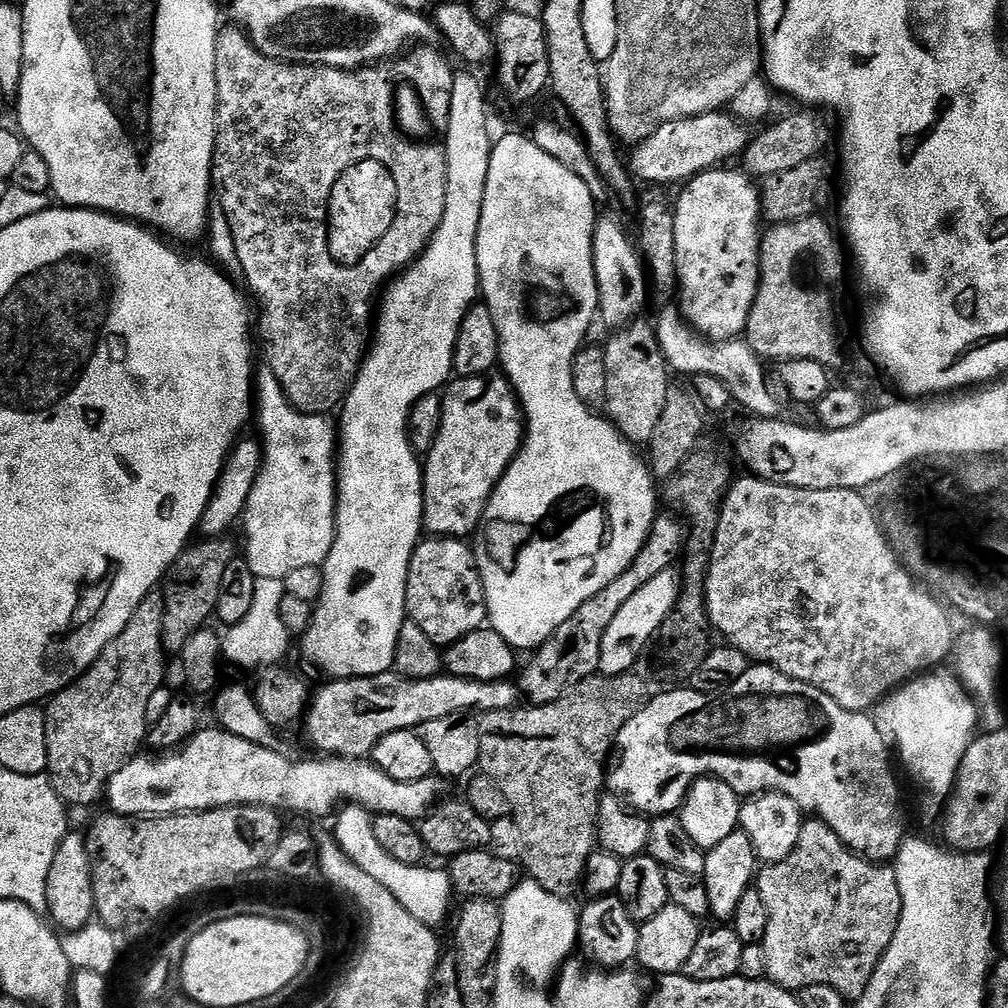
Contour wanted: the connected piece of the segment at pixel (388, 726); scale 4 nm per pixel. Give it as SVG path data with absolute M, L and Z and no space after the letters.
M389 670L377 676L351 676L349 680L329 679L320 689L313 691L310 703L302 717L304 732L308 740L317 748L317 753L332 758L364 758L371 753L372 747L386 734L407 732L419 729L421 724L434 722L434 718L446 718L461 714L483 714L494 710L510 710L521 703L522 693L511 679L495 680L487 684L477 680L467 680L441 674L425 680L407 680Z

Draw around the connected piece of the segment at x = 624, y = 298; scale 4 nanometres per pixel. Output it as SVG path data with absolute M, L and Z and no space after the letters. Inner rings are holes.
M601 215L596 222L596 232L592 236L592 246L596 254L594 270L598 278L599 319L604 320L608 330L623 328L641 315L644 300L649 299L650 284L646 279L646 268L642 263L637 245L624 233L624 228L612 216Z

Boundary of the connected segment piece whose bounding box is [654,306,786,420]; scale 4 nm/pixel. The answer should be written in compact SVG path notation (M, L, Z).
M668 306L657 320L654 320L656 341L662 346L662 354L666 358L669 369L673 373L681 372L684 376L695 378L697 376L709 376L710 378L722 378L730 390L733 401L741 404L746 411L752 412L753 417L766 420L775 420L781 415L786 396L775 383L768 384L768 372L765 361L756 355L743 339L707 340L699 332L694 331L685 320L679 307Z

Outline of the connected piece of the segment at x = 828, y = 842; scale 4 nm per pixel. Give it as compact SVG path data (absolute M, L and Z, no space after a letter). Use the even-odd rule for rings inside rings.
M805 819L802 830L798 834L798 846L786 858L777 864L770 864L759 869L758 875L754 881L754 887L762 894L762 902L766 902L766 914L770 914L770 922L766 926L763 946L766 950L766 966L768 967L767 979L773 984L778 984L782 988L789 990L799 990L806 986L834 986L838 994L842 994L844 999L849 1002L855 1002L862 998L866 986L870 986L870 978L878 966L878 962L886 954L890 942L894 938L894 930L898 930L898 922L902 914L902 894L898 890L898 878L896 877L895 867L889 866L884 862L873 862L867 860L865 856L859 856L857 852L847 848L830 830L830 826L822 819Z

